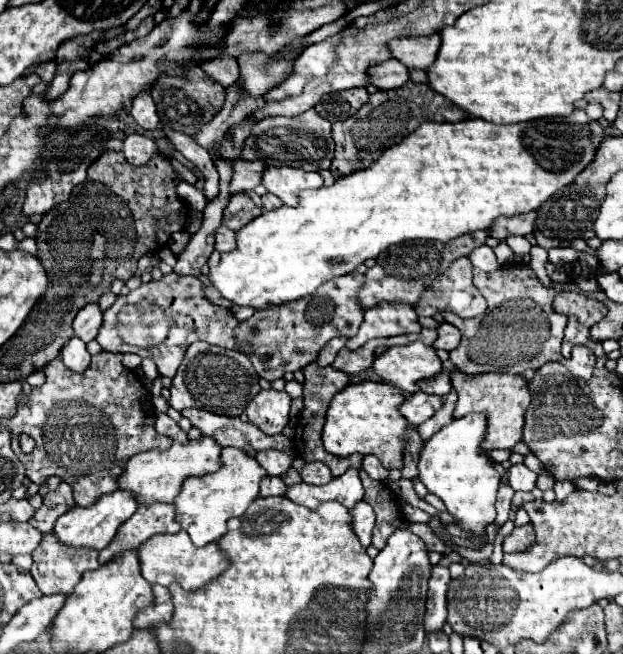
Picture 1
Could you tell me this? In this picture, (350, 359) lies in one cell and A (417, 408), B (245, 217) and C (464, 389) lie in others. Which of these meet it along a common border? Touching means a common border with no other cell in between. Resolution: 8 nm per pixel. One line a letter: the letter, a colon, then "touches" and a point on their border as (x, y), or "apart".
A: apart
B: apart
C: apart

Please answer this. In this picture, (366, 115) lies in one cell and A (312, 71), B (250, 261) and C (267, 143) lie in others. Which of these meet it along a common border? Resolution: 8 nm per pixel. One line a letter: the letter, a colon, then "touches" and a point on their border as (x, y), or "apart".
A: apart
B: touches (400, 142)
C: touches (334, 146)

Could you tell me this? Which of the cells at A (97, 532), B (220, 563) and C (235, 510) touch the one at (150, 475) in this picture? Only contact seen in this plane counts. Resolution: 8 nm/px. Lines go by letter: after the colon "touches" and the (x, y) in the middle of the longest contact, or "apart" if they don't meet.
A: touches (132, 493)
B: apart
C: touches (199, 476)

